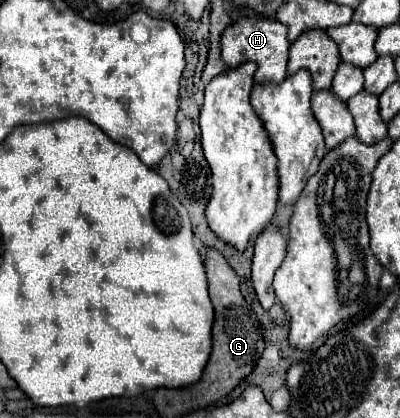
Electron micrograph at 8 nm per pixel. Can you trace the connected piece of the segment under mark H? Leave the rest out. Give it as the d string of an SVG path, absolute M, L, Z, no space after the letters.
M242 17L234 25L230 25L224 31L224 37L220 41L222 45L222 61L228 69L236 69L248 61L256 63L256 83L274 83L280 85L286 79L286 63L288 63L288 49L290 43L286 39L286 25L282 25L276 19L264 19L264 17Z

